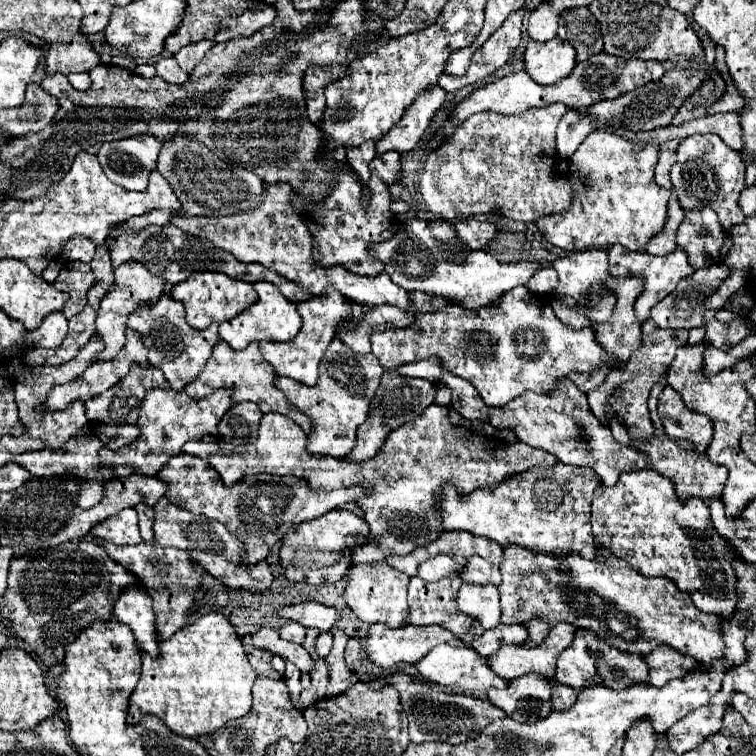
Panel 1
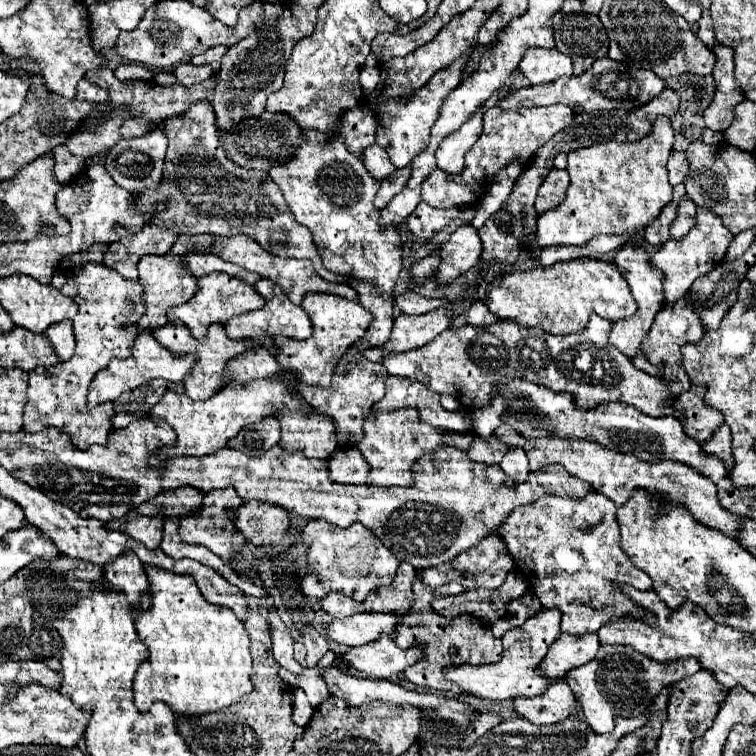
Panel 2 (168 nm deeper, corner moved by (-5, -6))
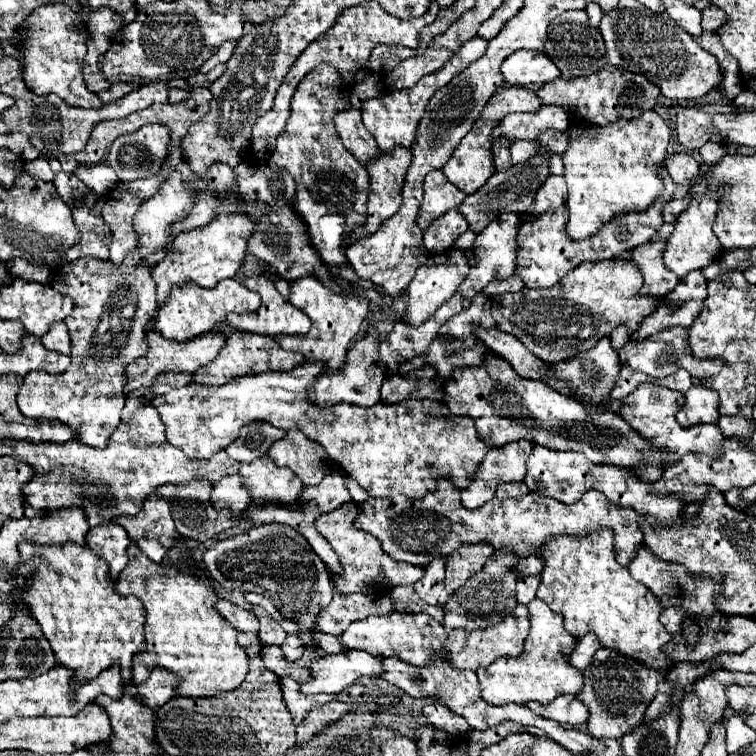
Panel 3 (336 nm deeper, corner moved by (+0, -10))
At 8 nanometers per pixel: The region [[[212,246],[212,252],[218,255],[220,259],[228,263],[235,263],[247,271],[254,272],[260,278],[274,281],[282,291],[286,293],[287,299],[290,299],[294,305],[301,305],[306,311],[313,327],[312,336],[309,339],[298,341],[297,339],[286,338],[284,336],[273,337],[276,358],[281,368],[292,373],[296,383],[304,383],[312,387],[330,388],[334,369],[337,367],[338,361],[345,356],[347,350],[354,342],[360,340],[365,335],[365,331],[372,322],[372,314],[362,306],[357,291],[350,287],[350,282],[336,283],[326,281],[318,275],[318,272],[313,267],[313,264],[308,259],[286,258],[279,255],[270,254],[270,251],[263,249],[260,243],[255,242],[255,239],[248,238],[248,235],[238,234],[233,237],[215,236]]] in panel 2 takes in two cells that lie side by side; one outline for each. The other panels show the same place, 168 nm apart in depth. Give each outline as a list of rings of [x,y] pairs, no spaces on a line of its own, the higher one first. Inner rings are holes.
[[[244,234],[234,235],[233,237],[215,236],[214,238],[212,252],[215,255],[228,263],[235,263],[247,271],[254,272],[260,278],[274,281],[282,288],[287,299],[290,299],[290,302],[294,303],[294,305],[301,305],[306,295],[316,292],[344,297],[350,301],[360,301],[357,291],[350,287],[350,282],[326,281],[326,279],[318,275],[308,259],[286,258],[270,254],[270,251],[263,249],[260,243],[255,242],[255,239],[248,238],[248,235]]]
[[[316,292],[306,295],[301,306],[312,323],[312,336],[303,341],[284,336],[273,337],[275,348],[273,357],[276,358],[276,362],[281,368],[292,373],[296,383],[330,388],[332,375],[338,361],[345,356],[354,342],[365,335],[373,316],[360,301],[350,301],[344,297],[327,293]]]

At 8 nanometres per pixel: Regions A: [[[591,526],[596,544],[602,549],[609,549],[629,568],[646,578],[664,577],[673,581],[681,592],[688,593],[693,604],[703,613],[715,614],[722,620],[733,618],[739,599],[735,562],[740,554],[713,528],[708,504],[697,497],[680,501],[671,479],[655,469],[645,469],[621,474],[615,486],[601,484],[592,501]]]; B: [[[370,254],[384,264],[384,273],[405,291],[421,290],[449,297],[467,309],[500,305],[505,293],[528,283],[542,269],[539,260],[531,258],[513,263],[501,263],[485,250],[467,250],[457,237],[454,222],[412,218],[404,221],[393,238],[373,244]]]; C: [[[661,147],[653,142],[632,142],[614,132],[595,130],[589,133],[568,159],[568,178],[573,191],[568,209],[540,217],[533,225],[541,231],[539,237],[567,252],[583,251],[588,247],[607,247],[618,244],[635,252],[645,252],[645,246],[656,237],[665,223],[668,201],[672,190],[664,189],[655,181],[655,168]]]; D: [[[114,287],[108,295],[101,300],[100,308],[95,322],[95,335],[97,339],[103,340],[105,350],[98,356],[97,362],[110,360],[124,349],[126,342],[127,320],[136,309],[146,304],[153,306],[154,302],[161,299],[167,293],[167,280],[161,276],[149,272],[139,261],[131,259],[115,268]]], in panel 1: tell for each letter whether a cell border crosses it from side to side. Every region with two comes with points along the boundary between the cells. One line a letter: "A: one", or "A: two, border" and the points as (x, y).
A: one
B: one
C: one
D: one

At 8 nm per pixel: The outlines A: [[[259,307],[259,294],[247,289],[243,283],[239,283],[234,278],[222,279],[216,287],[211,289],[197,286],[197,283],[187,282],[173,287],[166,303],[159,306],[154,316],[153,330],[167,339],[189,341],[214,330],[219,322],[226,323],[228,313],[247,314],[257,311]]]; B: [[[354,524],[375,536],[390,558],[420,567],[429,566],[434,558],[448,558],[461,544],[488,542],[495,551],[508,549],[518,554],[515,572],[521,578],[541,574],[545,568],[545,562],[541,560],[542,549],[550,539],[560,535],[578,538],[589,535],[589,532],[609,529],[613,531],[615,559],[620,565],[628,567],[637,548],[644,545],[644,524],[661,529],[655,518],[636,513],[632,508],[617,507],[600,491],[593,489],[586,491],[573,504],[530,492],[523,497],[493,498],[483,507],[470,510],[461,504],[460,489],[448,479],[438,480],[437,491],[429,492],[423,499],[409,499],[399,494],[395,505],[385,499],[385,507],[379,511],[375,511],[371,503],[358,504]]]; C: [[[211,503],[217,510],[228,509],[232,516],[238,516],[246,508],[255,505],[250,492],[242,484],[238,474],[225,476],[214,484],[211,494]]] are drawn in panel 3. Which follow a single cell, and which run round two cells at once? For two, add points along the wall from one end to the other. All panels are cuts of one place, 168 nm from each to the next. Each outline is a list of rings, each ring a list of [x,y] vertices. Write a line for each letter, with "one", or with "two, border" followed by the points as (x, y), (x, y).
A: one
B: one
C: one

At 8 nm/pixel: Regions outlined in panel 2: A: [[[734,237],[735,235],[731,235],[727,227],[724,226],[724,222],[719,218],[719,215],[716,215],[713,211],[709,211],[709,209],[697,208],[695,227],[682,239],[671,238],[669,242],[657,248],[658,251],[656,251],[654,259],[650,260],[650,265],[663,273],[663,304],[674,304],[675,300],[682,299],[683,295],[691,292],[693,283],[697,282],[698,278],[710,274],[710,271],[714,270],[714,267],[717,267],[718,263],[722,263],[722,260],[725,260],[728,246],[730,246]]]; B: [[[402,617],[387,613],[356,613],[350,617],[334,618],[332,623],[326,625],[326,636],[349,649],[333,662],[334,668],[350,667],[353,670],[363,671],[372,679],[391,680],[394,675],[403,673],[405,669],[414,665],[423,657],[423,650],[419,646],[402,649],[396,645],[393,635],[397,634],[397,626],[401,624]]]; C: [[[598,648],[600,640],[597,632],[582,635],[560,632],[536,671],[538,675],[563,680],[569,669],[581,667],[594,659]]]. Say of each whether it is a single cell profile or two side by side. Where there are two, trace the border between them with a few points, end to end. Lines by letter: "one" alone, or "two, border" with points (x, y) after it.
A: one
B: two, border (392, 636), (383, 633), (370, 642), (349, 648)
C: one

